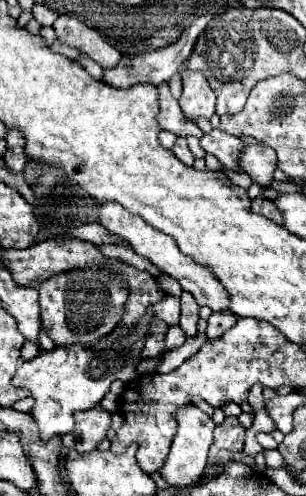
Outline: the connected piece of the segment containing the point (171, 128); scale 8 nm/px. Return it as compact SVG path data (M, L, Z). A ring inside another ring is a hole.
M168 84L158 86L158 104L160 104L160 112L158 112L156 120L158 120L160 130L172 132L176 136L196 136L196 138L202 136L202 132L196 124L184 120L184 114L178 106L178 100L172 98Z

